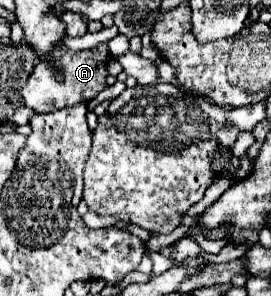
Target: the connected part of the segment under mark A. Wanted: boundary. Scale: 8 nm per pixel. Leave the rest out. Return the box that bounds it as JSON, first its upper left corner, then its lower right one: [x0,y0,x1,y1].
[21,44,109,112]

